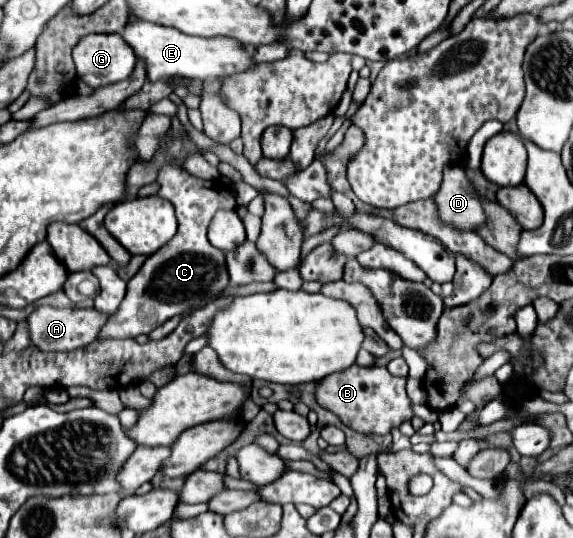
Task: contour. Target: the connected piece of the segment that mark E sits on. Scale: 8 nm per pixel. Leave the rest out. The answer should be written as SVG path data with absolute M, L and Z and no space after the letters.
M132 21L124 27L124 39L134 49L134 53L148 65L148 81L156 83L170 75L182 75L188 79L218 79L242 73L256 65L254 47L248 47L230 37L192 37L184 35L172 27L160 27L148 21Z

